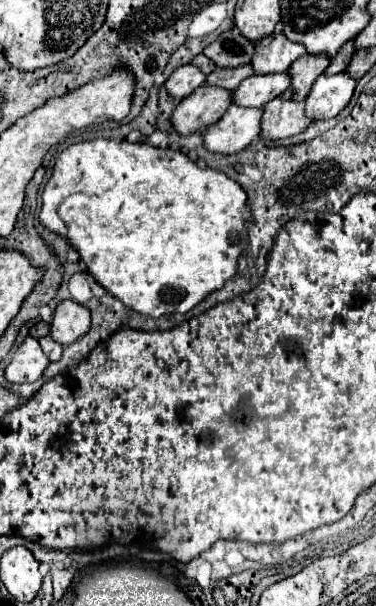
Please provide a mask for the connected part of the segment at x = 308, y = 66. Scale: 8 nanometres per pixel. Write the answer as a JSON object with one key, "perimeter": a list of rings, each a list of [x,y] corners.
{"perimeter":[[[305,54],[289,66],[287,74],[291,76],[293,100],[305,100],[305,96],[311,90],[311,84],[317,80],[317,76],[323,74],[327,64],[329,64],[329,58],[325,54],[321,54],[321,56]]]}

